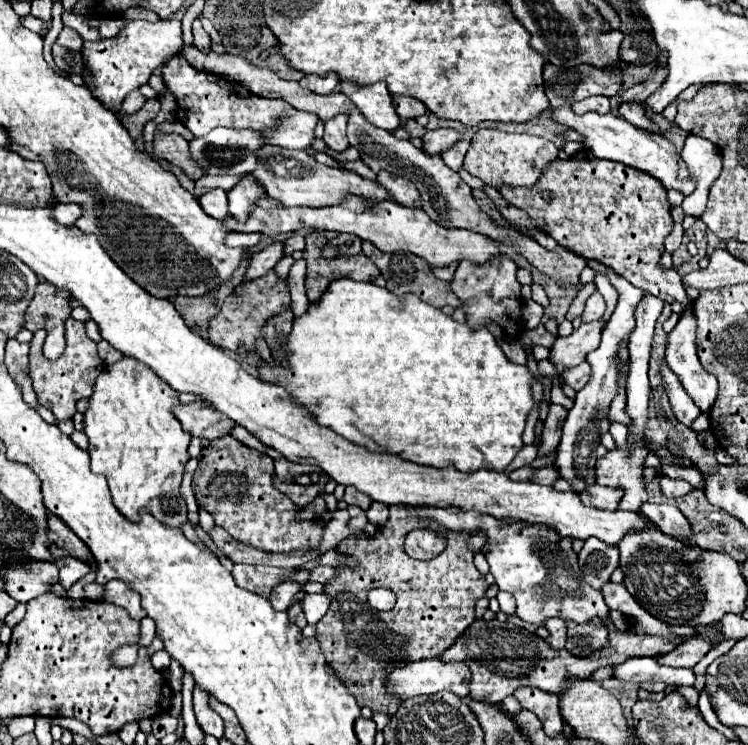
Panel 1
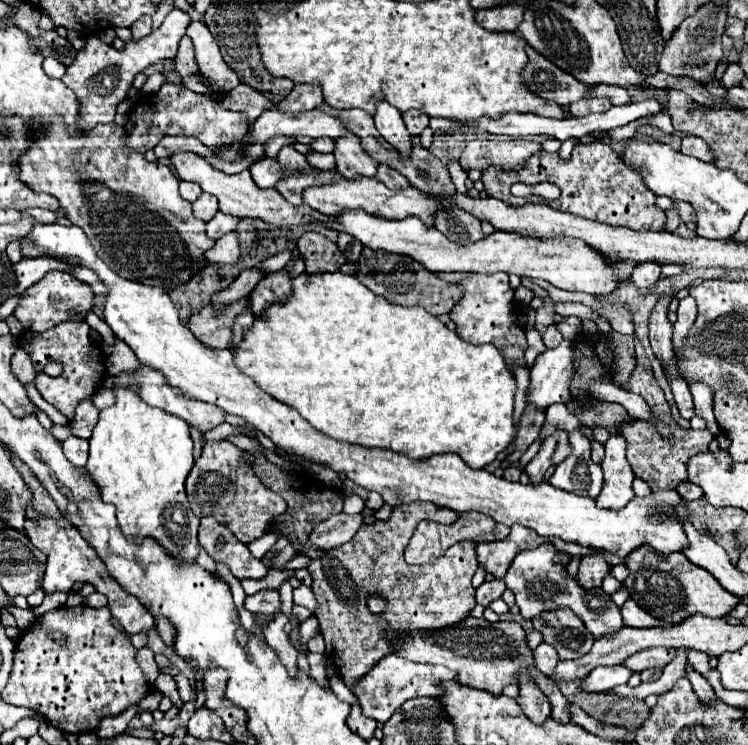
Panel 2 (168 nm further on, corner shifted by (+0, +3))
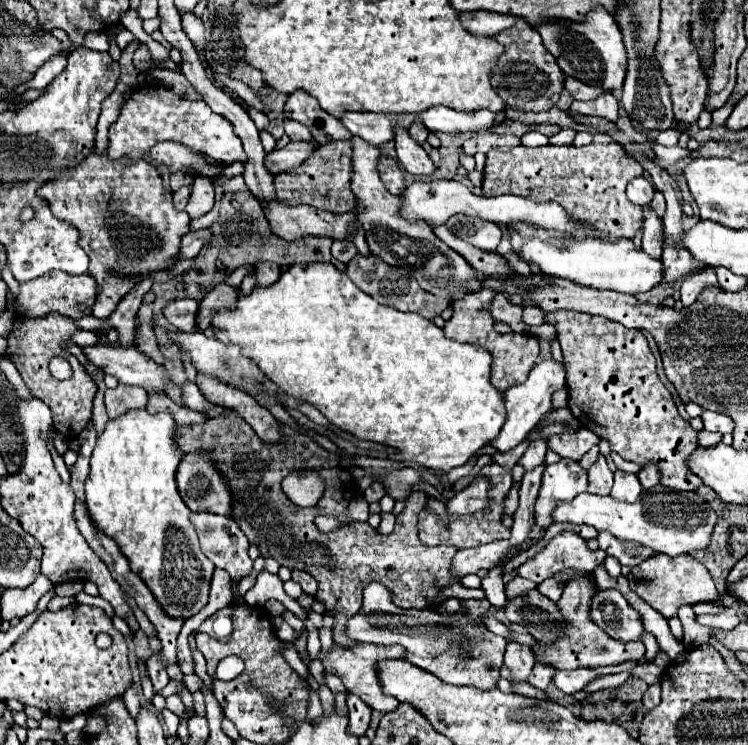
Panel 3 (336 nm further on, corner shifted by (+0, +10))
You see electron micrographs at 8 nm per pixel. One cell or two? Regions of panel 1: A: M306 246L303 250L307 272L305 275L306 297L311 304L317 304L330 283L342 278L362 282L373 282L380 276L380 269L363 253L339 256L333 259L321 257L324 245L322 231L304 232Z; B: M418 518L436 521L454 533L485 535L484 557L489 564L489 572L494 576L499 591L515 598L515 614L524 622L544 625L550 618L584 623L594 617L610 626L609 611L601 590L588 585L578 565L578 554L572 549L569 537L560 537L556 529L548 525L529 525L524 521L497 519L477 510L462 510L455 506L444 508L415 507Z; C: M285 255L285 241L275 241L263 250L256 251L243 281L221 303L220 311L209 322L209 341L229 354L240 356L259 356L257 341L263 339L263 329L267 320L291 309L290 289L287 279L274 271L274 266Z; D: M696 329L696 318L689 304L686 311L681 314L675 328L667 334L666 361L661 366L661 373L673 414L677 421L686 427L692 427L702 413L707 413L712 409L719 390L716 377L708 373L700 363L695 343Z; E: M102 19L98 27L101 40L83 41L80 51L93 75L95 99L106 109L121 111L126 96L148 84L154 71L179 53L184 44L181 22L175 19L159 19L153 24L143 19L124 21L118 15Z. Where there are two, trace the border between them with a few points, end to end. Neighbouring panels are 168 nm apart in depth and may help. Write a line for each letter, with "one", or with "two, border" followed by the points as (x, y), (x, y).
A: one
B: one
C: two, border (273, 269), (269, 269), (263, 275), (243, 281)
D: two, border (666, 363), (679, 380), (687, 395), (702, 412)
E: two, border (125, 21), (125, 24), (116, 35), (101, 39)

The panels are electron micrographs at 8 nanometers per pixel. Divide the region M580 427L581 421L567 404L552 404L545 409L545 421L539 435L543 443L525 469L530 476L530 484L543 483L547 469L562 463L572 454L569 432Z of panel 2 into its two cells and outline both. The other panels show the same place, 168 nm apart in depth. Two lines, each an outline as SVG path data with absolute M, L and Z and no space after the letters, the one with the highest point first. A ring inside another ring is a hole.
M552 404L548 409L545 409L545 421L542 424L539 437L542 442L545 442L549 435L553 435L553 431L564 430L572 432L572 430L580 427L581 421L567 404Z
M553 431L542 443L538 454L526 466L525 472L530 476L530 484L537 485L544 482L544 475L551 465L562 463L572 454L569 442L569 432Z

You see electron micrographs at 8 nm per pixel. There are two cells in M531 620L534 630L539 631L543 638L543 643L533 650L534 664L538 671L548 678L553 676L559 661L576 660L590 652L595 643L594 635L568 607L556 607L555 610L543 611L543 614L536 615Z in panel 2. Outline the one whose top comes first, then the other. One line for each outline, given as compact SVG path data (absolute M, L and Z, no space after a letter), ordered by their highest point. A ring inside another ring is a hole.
M568 607L543 611L531 619L543 642L555 647L559 661L576 660L591 651L595 638Z
M540 643L538 647L533 650L534 664L542 675L549 678L553 676L557 663L559 663L555 647L548 645L548 643Z

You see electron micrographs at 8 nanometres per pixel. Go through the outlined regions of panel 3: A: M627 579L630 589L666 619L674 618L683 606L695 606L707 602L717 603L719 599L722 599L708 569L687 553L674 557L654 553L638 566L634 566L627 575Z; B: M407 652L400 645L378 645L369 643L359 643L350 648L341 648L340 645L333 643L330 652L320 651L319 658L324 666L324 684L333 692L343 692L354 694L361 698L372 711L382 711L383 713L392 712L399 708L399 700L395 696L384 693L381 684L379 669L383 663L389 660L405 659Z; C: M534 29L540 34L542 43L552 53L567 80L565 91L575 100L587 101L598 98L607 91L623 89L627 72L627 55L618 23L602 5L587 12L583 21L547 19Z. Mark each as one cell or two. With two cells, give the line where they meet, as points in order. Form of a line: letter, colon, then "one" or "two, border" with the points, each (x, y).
A: one
B: two, border (325, 672), (332, 672), (343, 683), (348, 692)
C: two, border (567, 77), (575, 77), (589, 84), (599, 84), (606, 91)

